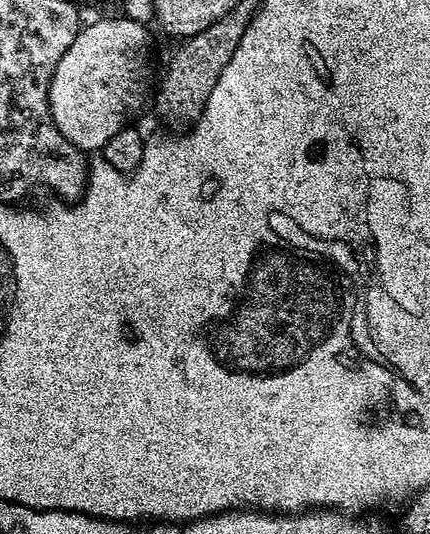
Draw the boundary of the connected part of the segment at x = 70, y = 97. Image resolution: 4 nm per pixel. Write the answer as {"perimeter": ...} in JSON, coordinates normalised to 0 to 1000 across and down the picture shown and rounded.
{"perimeter":[[[288,32],[200,41],[179,60],[174,77],[165,77],[165,92],[156,92],[137,122],[128,122],[128,137],[114,154],[114,202],[123,232],[186,283],[233,285],[335,197],[337,176],[347,170],[347,66],[337,58],[344,58],[340,45]]]}

